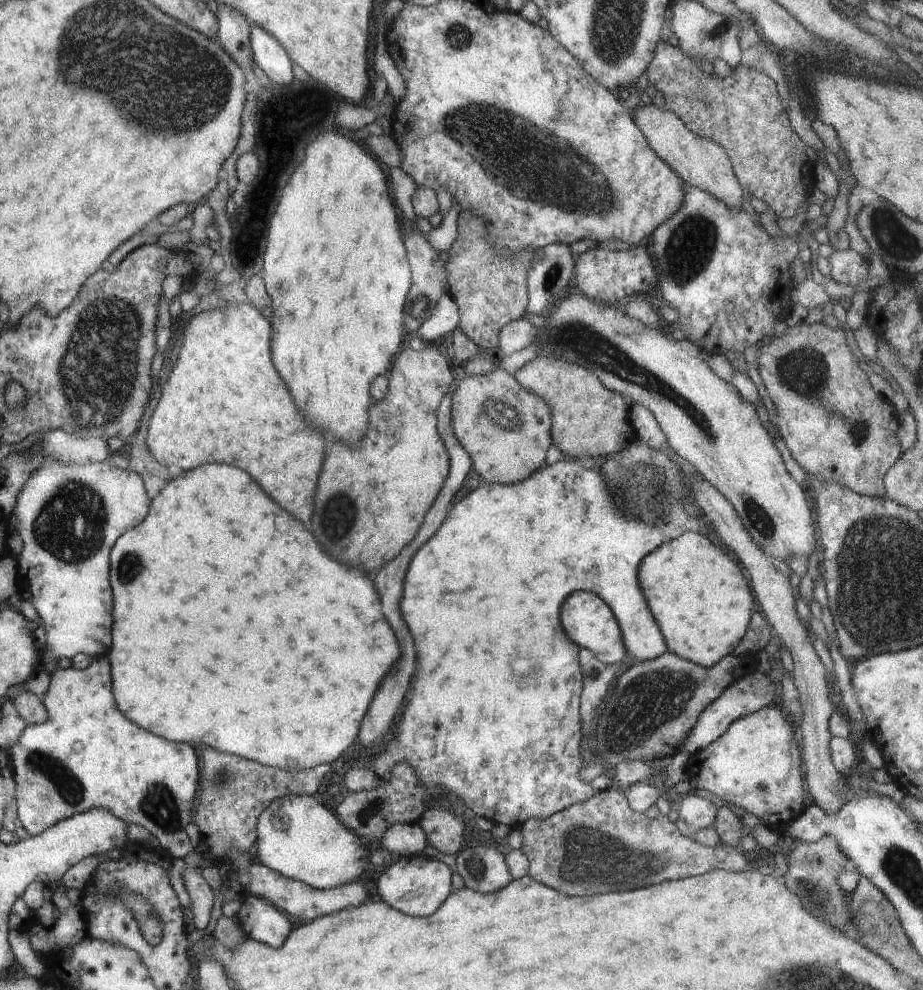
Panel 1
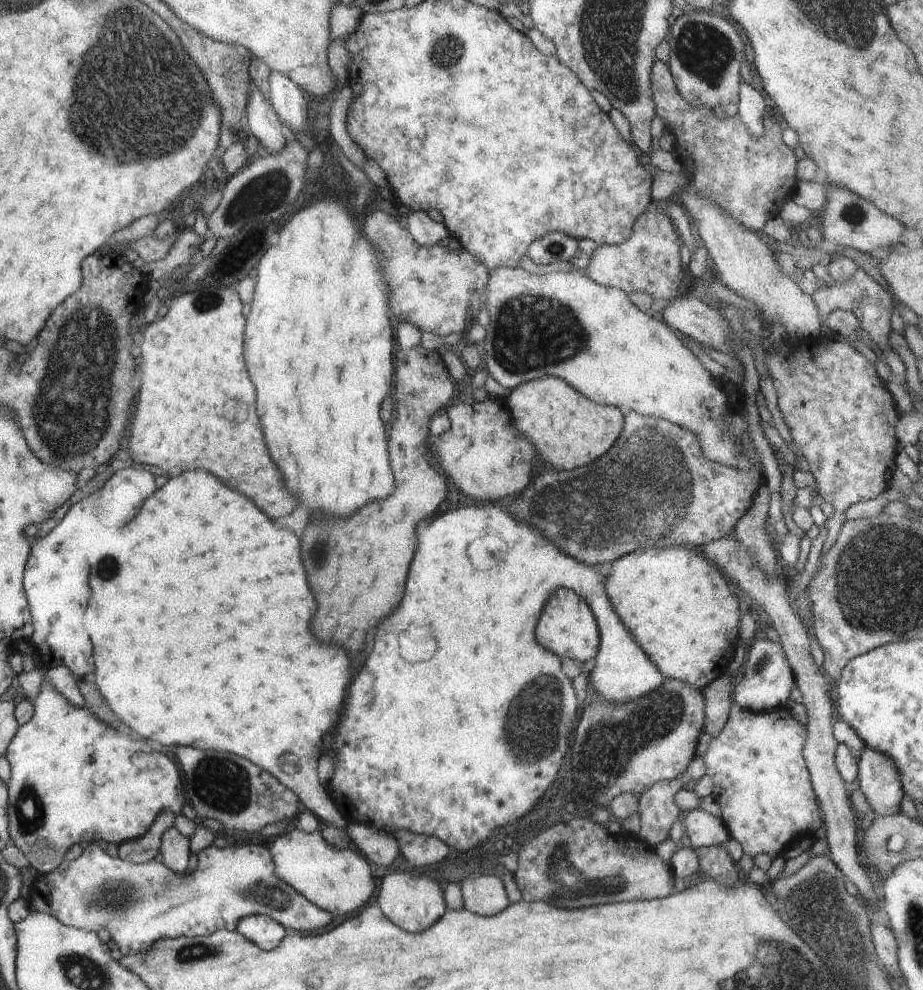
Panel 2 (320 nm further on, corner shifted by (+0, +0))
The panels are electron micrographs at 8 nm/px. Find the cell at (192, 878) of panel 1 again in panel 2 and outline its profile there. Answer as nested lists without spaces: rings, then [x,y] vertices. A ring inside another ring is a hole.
[[[174,825],[162,833],[159,852],[162,854],[162,863],[170,870],[177,873],[187,870],[191,852],[189,838],[182,835]]]

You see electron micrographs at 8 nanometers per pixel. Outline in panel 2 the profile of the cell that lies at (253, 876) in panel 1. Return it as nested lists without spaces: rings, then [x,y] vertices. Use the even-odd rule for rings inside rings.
[[[90,843],[81,856],[73,861],[63,860],[57,870],[38,873],[29,901],[32,911],[44,911],[69,927],[97,932],[106,928],[122,956],[151,949],[161,938],[201,937],[219,928],[236,931],[238,921],[252,915],[266,915],[285,929],[296,932],[321,930],[332,922],[334,915],[312,904],[275,873],[274,861],[268,848],[247,844],[230,844],[225,848],[210,845],[197,853],[198,864],[193,872],[177,873],[157,859],[132,864],[120,857],[112,858],[98,843]]]

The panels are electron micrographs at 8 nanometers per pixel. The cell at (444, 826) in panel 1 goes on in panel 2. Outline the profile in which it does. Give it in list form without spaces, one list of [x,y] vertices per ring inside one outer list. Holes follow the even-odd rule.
[[[396,831],[393,835],[399,846],[399,854],[414,868],[436,864],[444,860],[450,852],[450,847],[436,838],[416,836],[402,831]]]

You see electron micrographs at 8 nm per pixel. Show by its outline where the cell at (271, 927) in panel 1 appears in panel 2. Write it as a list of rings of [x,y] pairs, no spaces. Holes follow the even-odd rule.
[[[252,915],[241,918],[237,931],[263,951],[276,948],[286,936],[286,929],[266,915]]]

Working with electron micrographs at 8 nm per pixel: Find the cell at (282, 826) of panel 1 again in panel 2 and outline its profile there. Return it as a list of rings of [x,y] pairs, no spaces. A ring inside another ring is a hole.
[[[298,829],[291,830],[277,837],[269,851],[277,876],[312,904],[331,912],[335,917],[354,915],[374,894],[374,878],[366,857],[358,850],[354,852],[351,849],[330,846],[320,830],[313,834]]]

